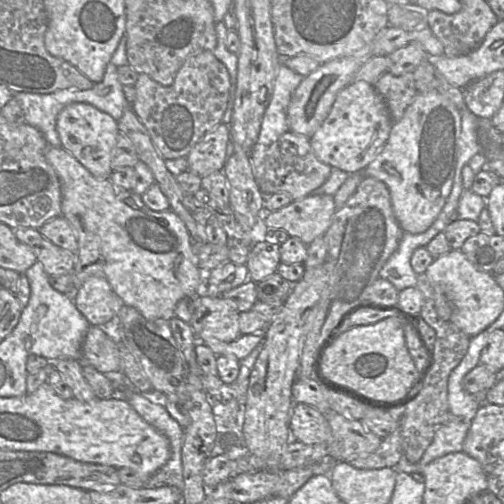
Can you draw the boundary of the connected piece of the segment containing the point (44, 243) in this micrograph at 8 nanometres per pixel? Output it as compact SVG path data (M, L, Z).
M18 227L13 232L20 242L33 250L48 275L66 274L73 270L76 254L53 244L37 228Z

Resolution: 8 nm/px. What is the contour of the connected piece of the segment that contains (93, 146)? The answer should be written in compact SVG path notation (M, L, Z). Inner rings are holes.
M75 102L65 106L58 114L56 130L61 146L69 151L92 175L98 179L108 178L111 157L120 133L115 118L91 104Z

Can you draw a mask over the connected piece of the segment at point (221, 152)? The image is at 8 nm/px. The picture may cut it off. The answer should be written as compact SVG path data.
M220 123L206 133L186 156L189 171L200 177L222 172L231 139L230 127Z

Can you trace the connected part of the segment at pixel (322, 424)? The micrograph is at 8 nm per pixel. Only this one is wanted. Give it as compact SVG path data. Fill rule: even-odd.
M294 404L289 428L291 440L304 444L320 444L331 438L326 414L307 404Z

